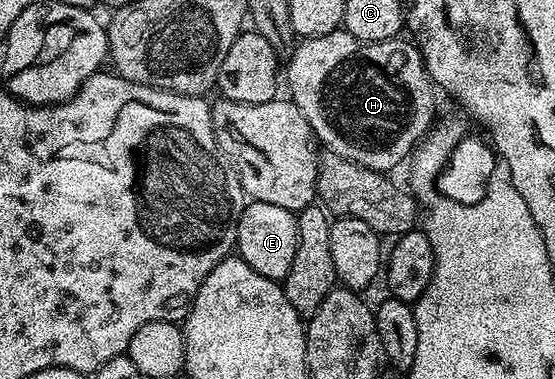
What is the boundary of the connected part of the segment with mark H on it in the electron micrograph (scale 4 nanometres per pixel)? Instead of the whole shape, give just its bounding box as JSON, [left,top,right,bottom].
[288,30,435,174]

